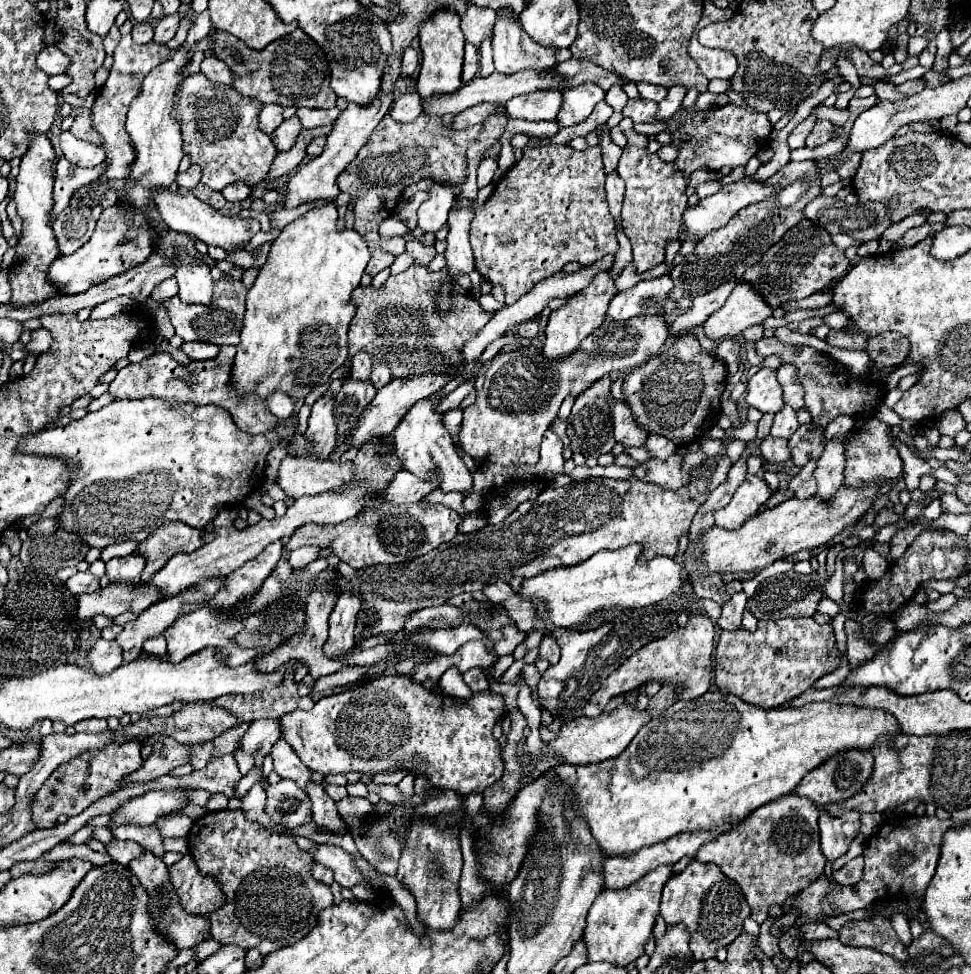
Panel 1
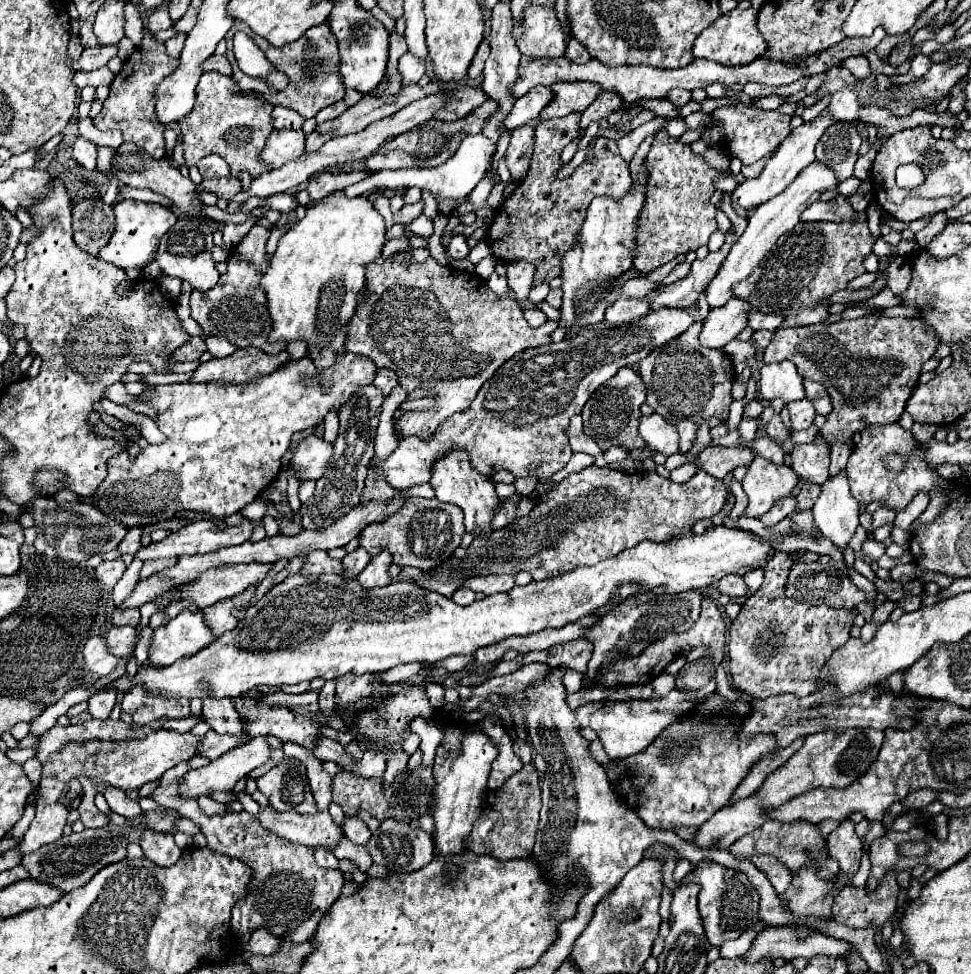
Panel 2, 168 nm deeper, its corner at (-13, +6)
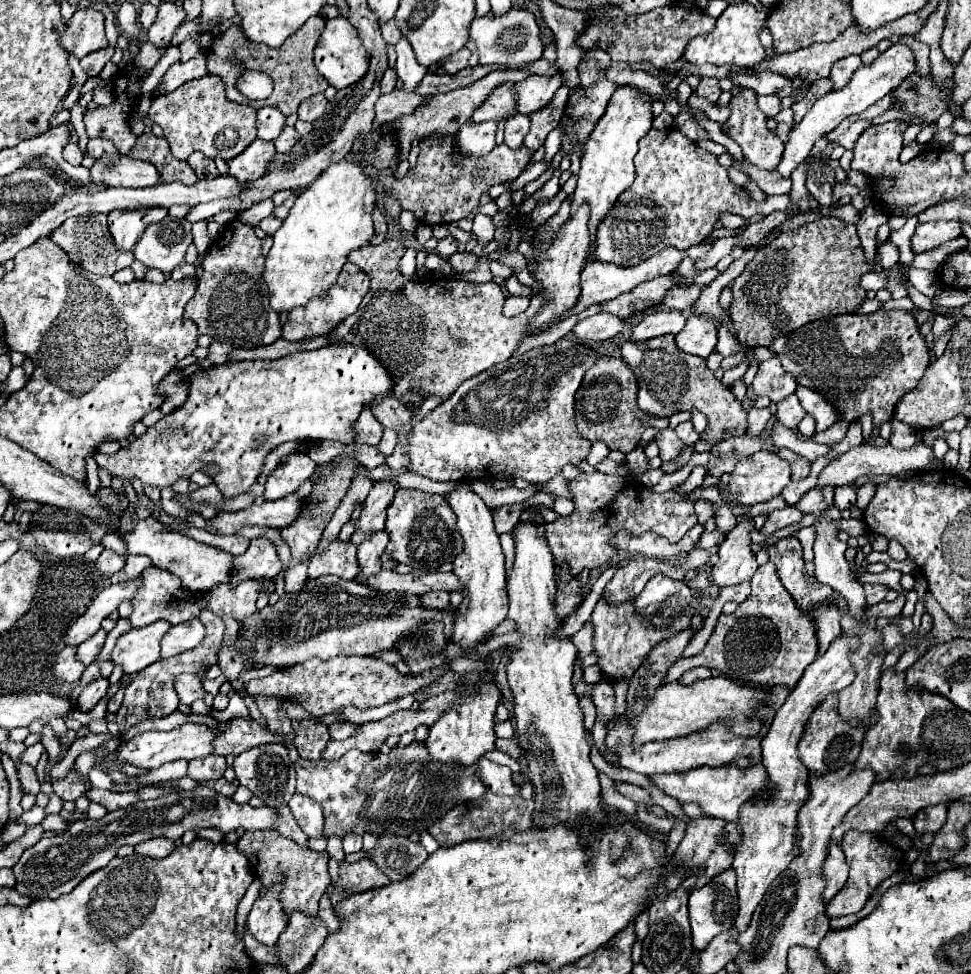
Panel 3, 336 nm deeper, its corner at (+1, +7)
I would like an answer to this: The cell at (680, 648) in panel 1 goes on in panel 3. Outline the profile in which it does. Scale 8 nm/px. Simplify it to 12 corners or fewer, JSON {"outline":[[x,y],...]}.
{"outline":[[599,598],[591,622],[597,666],[625,680],[655,644],[679,632],[645,626],[633,598]]}

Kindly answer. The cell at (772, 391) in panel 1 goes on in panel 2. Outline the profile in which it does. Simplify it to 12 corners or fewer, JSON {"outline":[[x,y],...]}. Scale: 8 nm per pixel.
{"outline":[[791,361],[765,365],[763,401],[803,399],[803,379]]}

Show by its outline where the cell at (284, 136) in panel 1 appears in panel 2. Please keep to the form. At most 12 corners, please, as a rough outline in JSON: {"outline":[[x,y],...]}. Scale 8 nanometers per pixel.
{"outline":[[301,129],[273,131],[261,159],[273,169],[305,153]]}

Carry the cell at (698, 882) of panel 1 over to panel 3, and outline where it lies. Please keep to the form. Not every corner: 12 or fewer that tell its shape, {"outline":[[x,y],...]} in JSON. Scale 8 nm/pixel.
{"outline":[[735,872],[689,896],[693,948],[731,930],[739,902]]}

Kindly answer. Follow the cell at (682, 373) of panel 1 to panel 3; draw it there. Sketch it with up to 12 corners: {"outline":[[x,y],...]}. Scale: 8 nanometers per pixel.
{"outline":[[675,336],[625,340],[643,412],[707,416],[705,442],[747,430],[747,412]]}

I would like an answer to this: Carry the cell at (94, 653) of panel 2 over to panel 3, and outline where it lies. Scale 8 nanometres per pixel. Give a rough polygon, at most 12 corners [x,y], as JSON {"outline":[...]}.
{"outline":[[63,648],[53,674],[77,682],[85,666],[75,658],[77,648]]}

